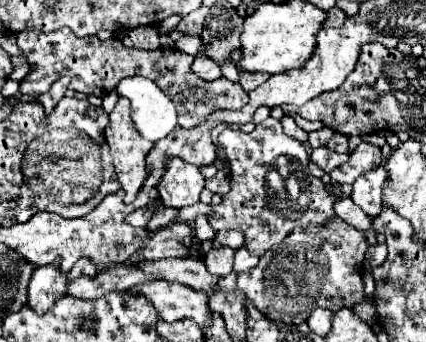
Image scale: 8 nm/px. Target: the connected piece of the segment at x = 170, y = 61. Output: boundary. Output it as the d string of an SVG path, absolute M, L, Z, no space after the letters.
M36 27L28 31L16 33L18 47L22 49L22 55L28 59L28 63L34 67L20 83L20 93L24 95L42 95L48 91L48 87L58 81L60 77L70 77L70 89L104 97L110 91L114 91L116 83L124 77L142 75L152 79L178 107L178 125L184 129L200 125L208 115L212 115L218 109L240 109L248 103L246 91L240 87L240 83L228 81L224 77L216 79L216 83L208 83L200 79L192 69L194 57L188 53L182 53L178 49L166 49L160 47L156 51L144 51L144 49L128 49L118 39L100 41L98 37L76 37L68 27L62 27L52 33L36 31Z

